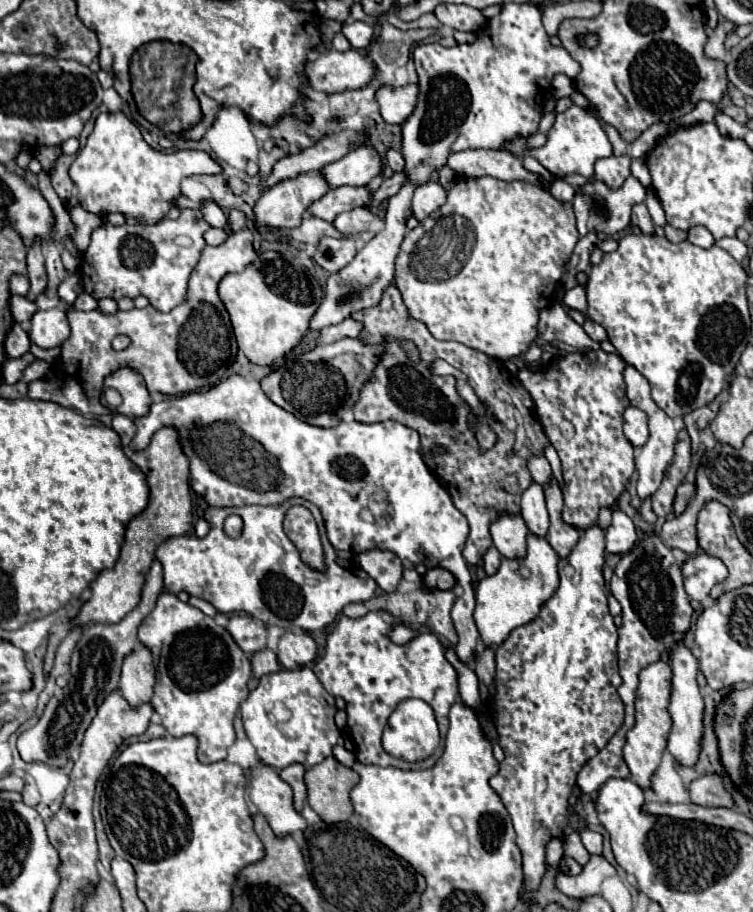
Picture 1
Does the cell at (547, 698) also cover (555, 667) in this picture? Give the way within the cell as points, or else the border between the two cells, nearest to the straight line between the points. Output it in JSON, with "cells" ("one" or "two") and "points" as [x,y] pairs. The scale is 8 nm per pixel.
{"cells":"one","points":[[546,680]]}

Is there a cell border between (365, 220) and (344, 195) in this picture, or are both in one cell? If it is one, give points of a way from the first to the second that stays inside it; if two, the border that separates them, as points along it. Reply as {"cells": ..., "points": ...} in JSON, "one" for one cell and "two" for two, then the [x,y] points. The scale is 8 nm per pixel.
{"cells":"two","points":[[333,223],[335,221],[335,218],[339,214],[342,214],[343,212],[348,212],[349,210],[353,210],[353,208],[367,207]]}

